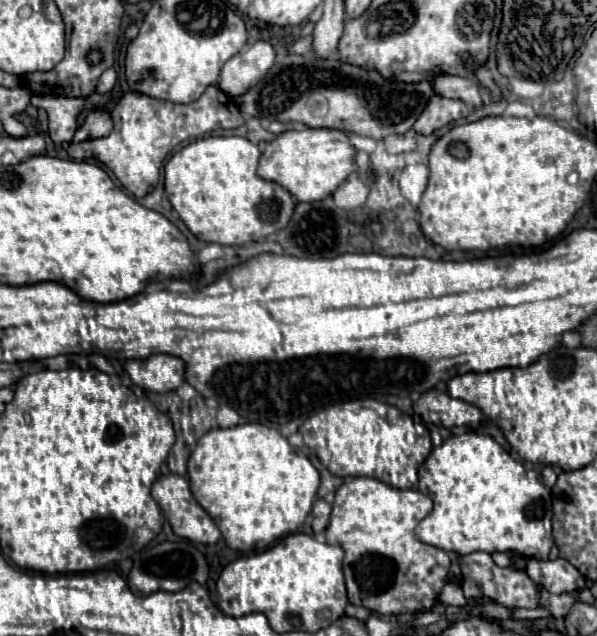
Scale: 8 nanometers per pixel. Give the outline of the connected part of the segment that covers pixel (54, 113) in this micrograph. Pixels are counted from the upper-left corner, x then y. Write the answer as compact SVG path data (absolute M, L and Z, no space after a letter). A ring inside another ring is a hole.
M34 95L32 105L42 107L48 114L48 135L54 143L72 141L78 129L78 115L86 103L84 97L64 97L62 95Z

